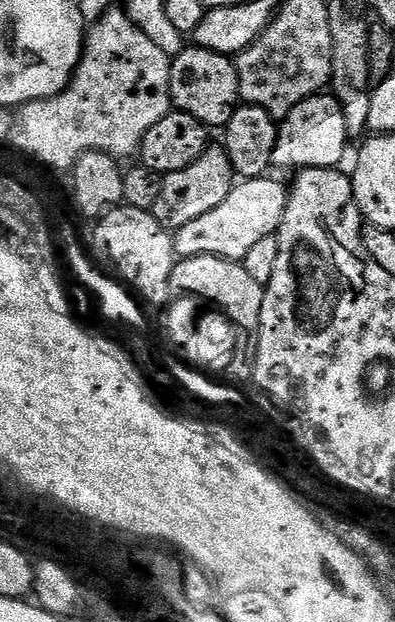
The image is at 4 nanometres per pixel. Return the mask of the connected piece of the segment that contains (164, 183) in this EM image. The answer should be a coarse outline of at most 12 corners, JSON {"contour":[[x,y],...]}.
{"contour":[[210,147],[162,176],[151,211],[176,231],[227,199],[235,174]]}

